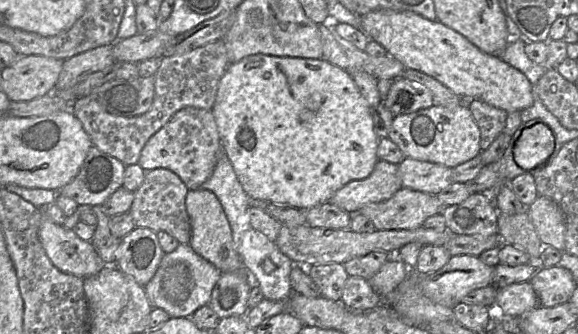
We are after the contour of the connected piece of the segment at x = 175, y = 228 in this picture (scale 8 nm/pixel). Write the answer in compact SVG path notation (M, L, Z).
M157 168L146 171L145 180L134 192L134 200L128 213L136 227L149 228L153 232L166 232L179 243L187 245L191 238L191 226L185 200L189 189L174 172Z

